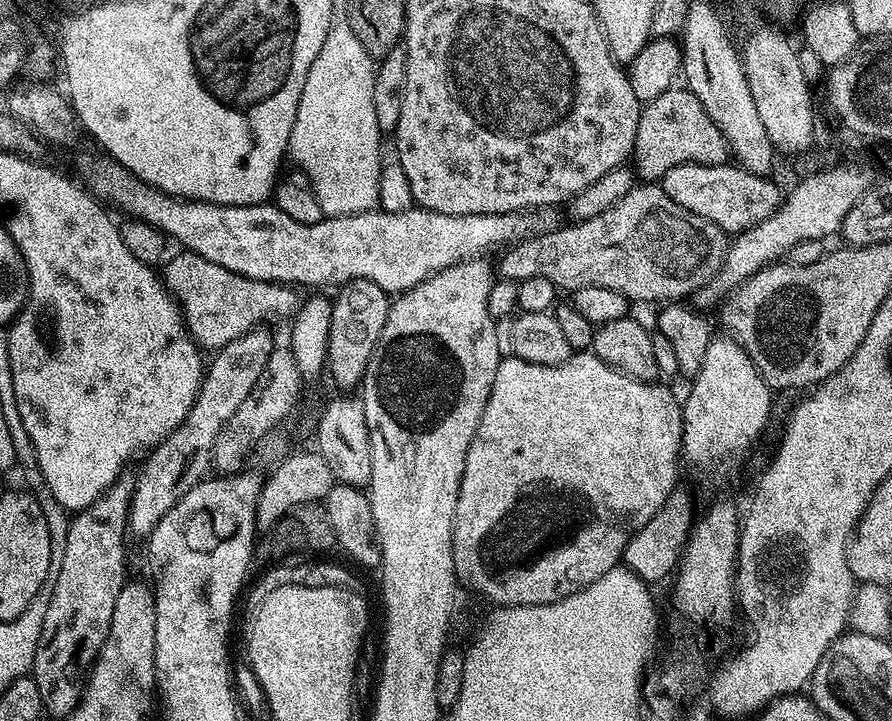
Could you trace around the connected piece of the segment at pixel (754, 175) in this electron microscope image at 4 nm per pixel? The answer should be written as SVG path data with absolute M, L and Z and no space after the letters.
M732 162L715 164L714 166L683 164L666 170L662 187L666 195L674 198L674 202L678 202L678 206L682 206L682 210L690 210L690 214L698 214L702 218L714 222L727 234L735 234L744 232L758 222L770 218L778 210L782 199L782 191L780 192L779 186L774 181L768 179L772 178L759 172L747 172L746 169Z

